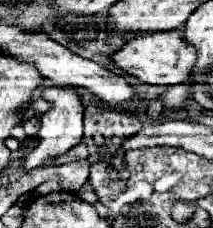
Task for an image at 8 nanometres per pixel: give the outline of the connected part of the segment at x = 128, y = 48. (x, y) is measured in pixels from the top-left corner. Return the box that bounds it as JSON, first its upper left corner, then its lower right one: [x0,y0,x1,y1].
[110,30,196,84]

